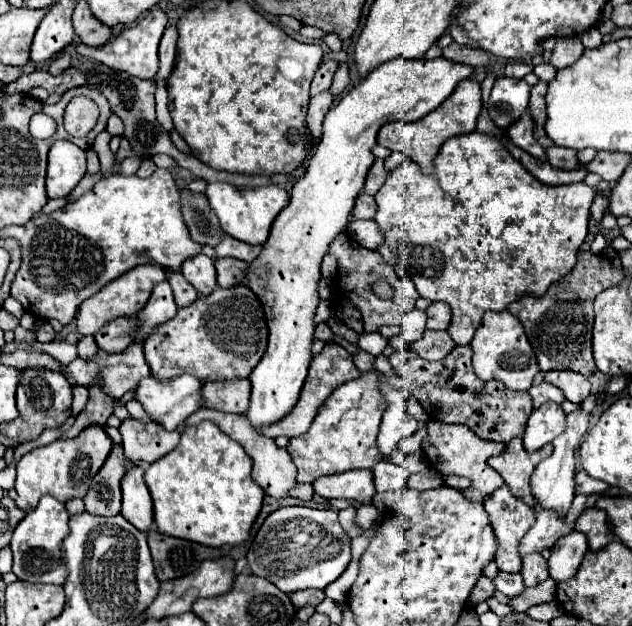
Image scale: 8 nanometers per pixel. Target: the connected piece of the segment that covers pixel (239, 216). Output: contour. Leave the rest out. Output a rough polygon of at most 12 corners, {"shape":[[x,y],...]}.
{"shape":[[210,183],[206,195],[222,229],[264,245],[290,203],[278,185],[238,189]]}

